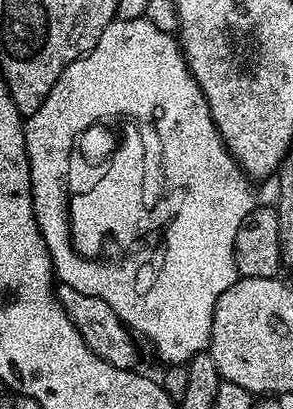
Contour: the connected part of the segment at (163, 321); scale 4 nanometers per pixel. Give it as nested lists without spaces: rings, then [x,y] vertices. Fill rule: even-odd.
[[[146,17],[136,20],[113,20],[102,32],[98,44],[94,44],[91,52],[71,62],[62,72],[62,76],[58,76],[54,88],[50,88],[50,92],[42,100],[42,108],[38,108],[38,112],[27,115],[24,122],[24,147],[28,153],[30,176],[32,177],[34,216],[48,245],[48,254],[52,258],[52,269],[55,277],[59,281],[61,278],[64,281],[63,285],[77,295],[100,297],[102,300],[106,300],[110,304],[110,308],[114,308],[114,312],[122,319],[125,326],[135,331],[141,339],[144,337],[152,345],[153,352],[164,361],[164,364],[186,364],[196,354],[205,353],[209,349],[212,317],[215,314],[218,298],[238,279],[236,265],[234,264],[234,236],[238,236],[238,228],[242,228],[242,220],[246,220],[246,216],[251,212],[252,207],[257,205],[258,198],[252,195],[251,184],[253,185],[253,183],[250,181],[249,175],[244,173],[243,168],[232,159],[230,151],[224,147],[218,128],[210,116],[206,96],[202,96],[202,88],[198,88],[194,76],[188,71],[188,65],[179,41],[173,35],[156,28],[154,24],[148,22]],[[100,110],[109,110],[110,113],[121,114],[124,118],[132,117],[129,122],[121,124],[120,135],[117,137],[118,141],[115,145],[111,145],[111,142],[116,138],[114,131],[104,130],[100,134]],[[128,142],[138,142],[138,148],[142,150],[142,158],[140,158],[142,160],[142,184],[140,184],[142,194],[136,196],[136,200],[142,198],[144,218],[142,218],[140,226],[134,230],[134,234],[130,238],[126,238],[126,242],[120,242],[118,238],[114,238],[114,234],[104,234],[102,244],[98,244],[98,248],[96,248],[96,244],[86,242],[88,240],[88,234],[86,234],[86,198],[106,178],[110,168],[116,166],[116,156],[124,154]],[[198,150],[204,150],[206,154],[212,154],[214,156],[212,164],[202,162],[202,166],[198,166],[196,160],[194,162],[188,160],[188,158],[182,160],[178,156],[178,154],[194,154],[194,152],[198,154]]]

